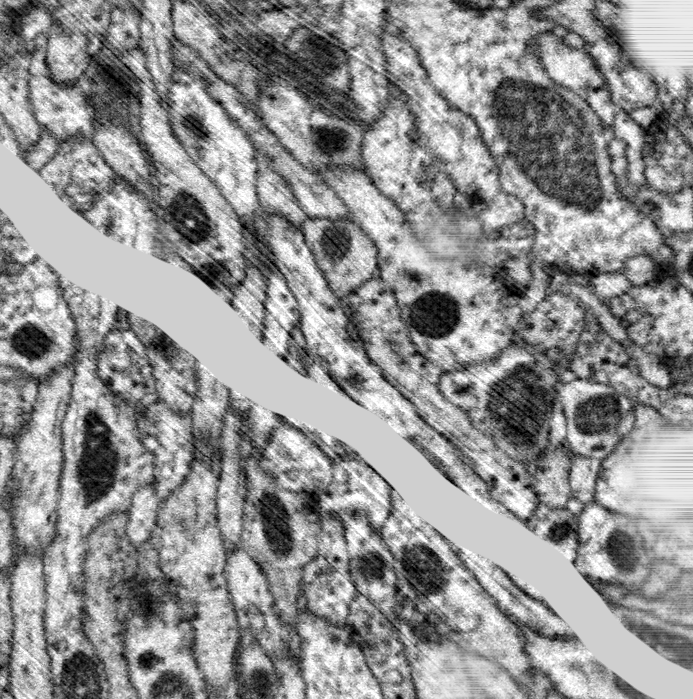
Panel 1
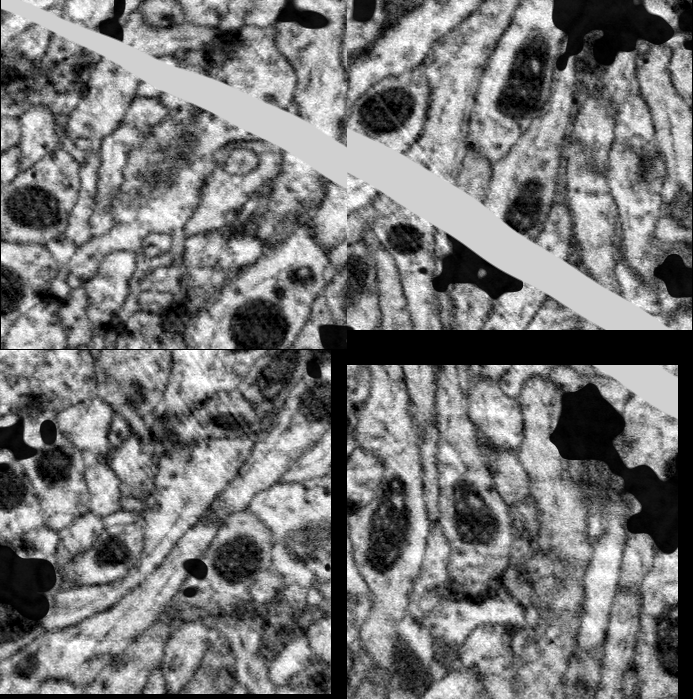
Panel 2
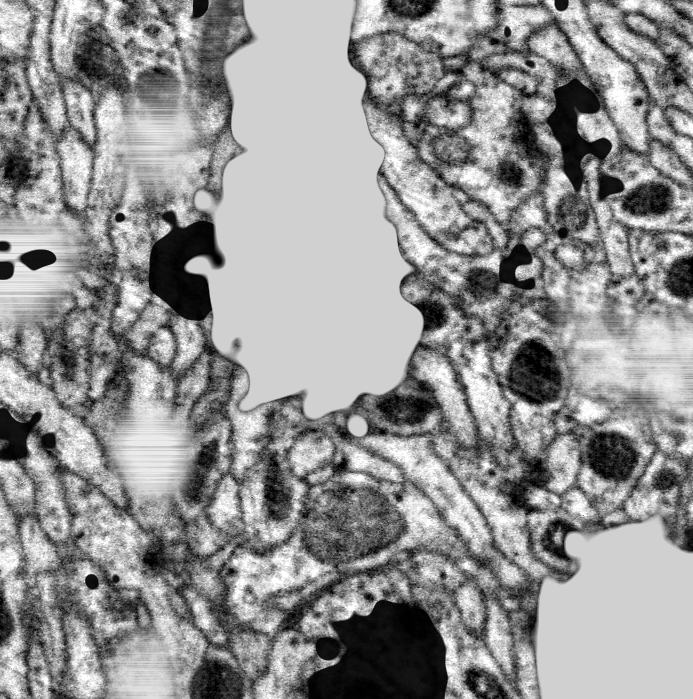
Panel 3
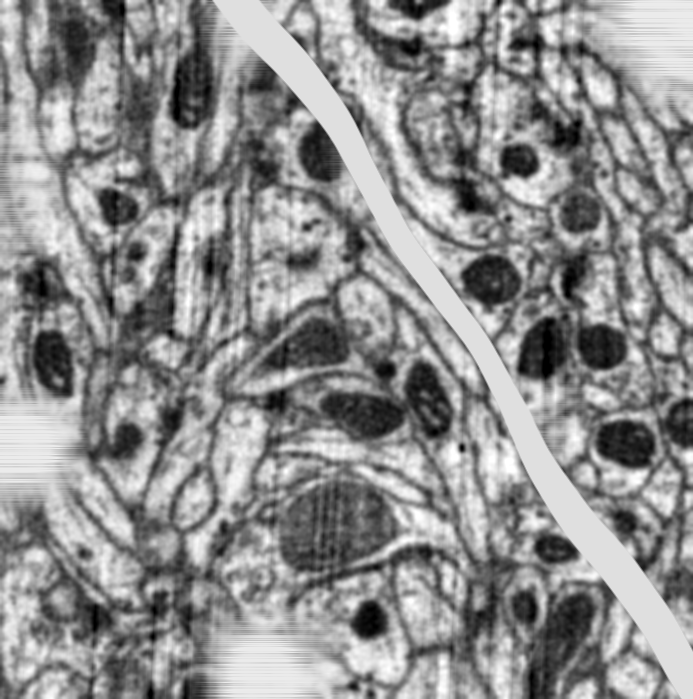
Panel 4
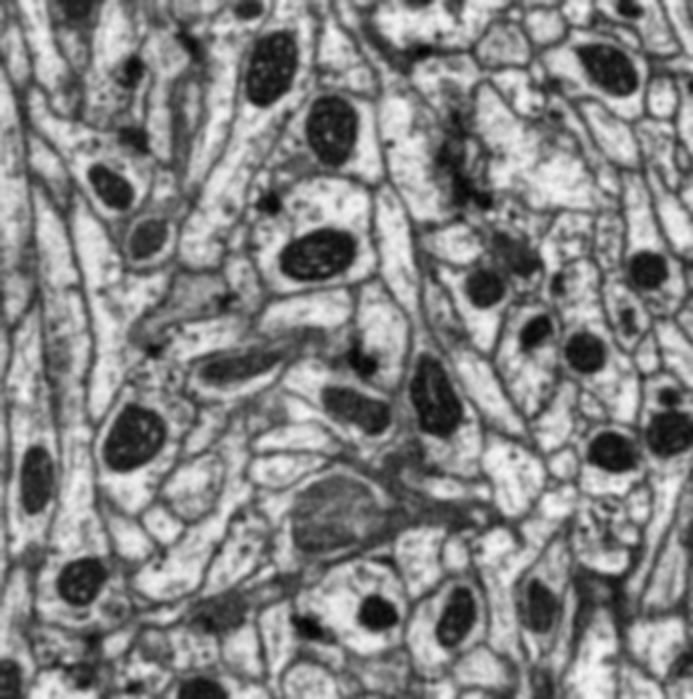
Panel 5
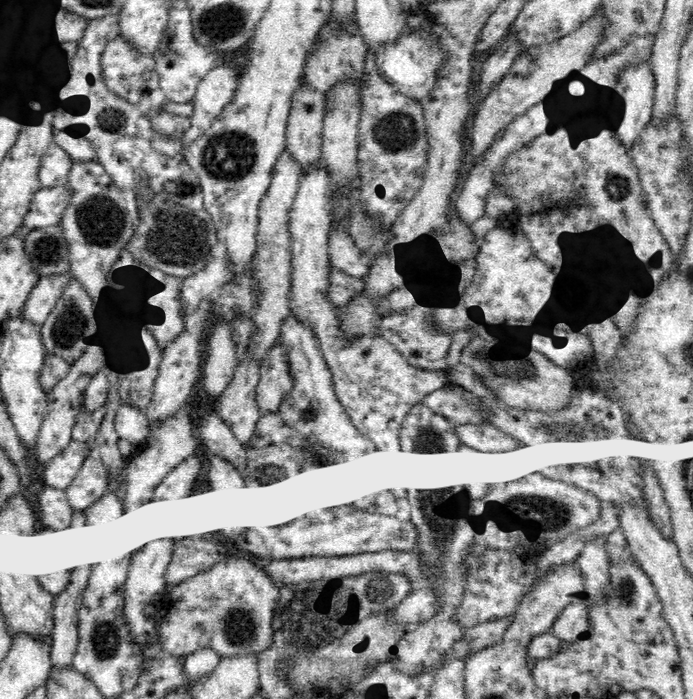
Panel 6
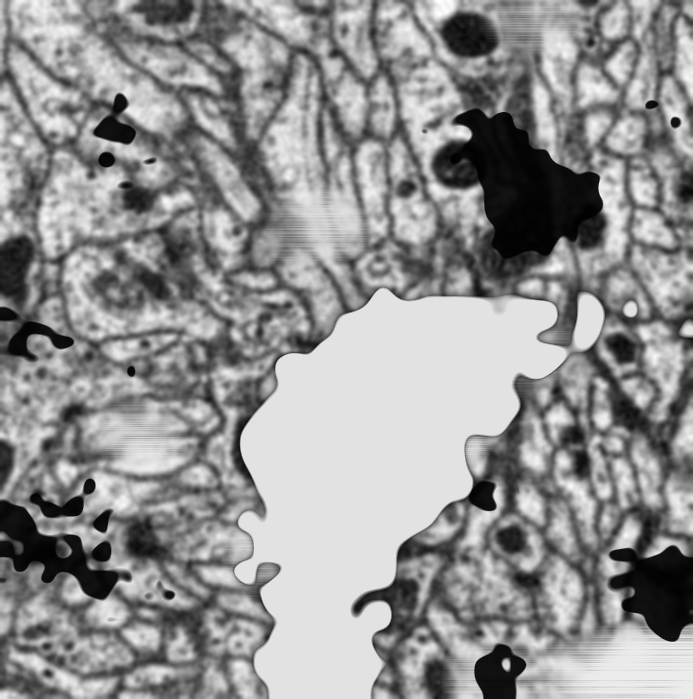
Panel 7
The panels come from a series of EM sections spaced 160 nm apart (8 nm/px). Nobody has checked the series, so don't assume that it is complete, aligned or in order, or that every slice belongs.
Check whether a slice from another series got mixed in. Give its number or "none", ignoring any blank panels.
none

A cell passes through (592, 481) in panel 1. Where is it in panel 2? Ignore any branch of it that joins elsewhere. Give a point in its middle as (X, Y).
(103, 485)

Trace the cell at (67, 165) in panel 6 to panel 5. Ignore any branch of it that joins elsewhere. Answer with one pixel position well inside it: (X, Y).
(617, 141)

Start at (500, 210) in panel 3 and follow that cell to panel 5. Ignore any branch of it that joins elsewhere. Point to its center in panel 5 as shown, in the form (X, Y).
(544, 167)

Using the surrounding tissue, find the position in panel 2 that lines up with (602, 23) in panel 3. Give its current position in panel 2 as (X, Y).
(95, 15)

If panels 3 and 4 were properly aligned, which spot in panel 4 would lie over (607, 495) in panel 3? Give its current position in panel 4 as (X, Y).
(623, 484)

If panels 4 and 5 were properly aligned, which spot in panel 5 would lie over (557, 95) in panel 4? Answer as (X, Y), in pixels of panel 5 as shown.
(544, 104)

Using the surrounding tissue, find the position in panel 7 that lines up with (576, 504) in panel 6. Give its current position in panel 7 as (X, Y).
(118, 492)

